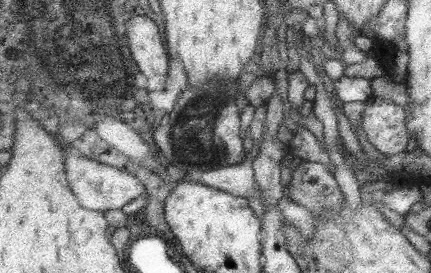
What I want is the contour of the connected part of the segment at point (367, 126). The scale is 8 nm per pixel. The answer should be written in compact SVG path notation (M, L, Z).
M373 97L366 102L361 128L381 155L401 153L407 145L406 111L389 100Z

